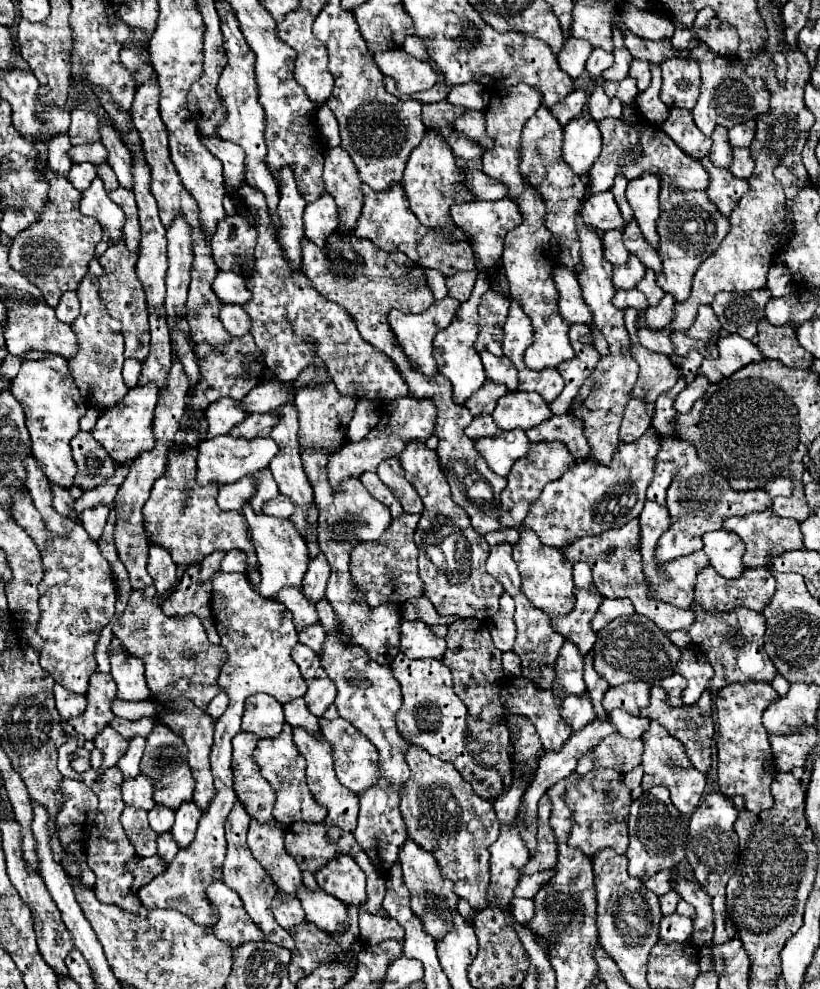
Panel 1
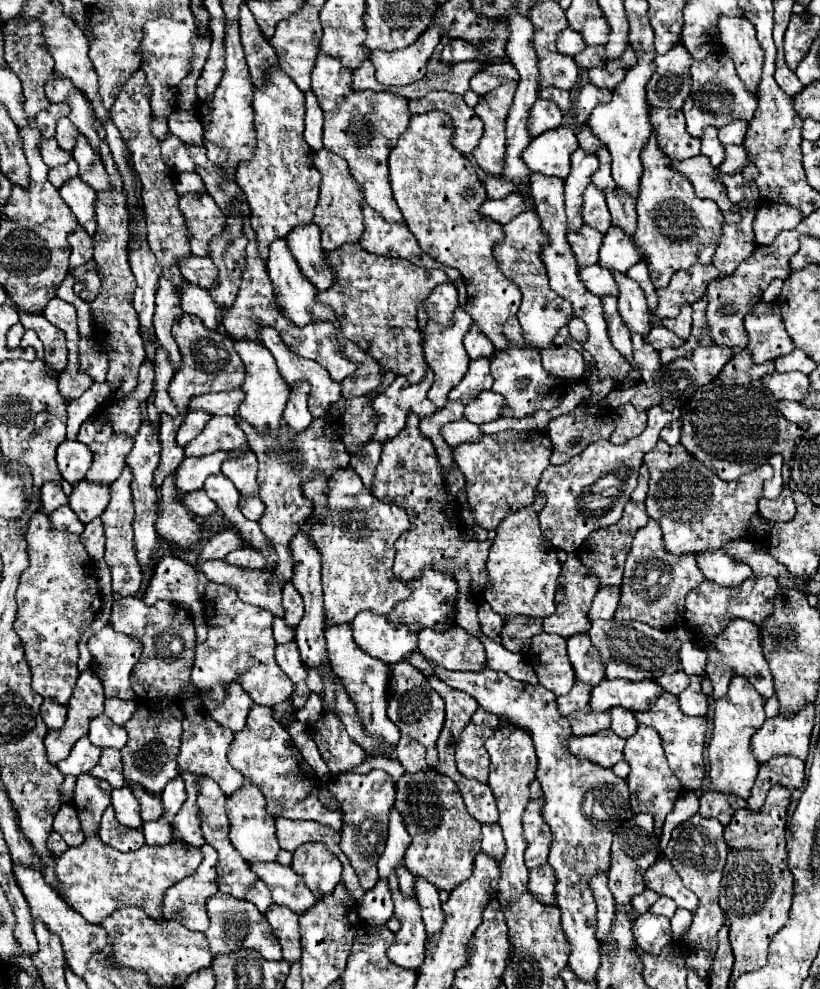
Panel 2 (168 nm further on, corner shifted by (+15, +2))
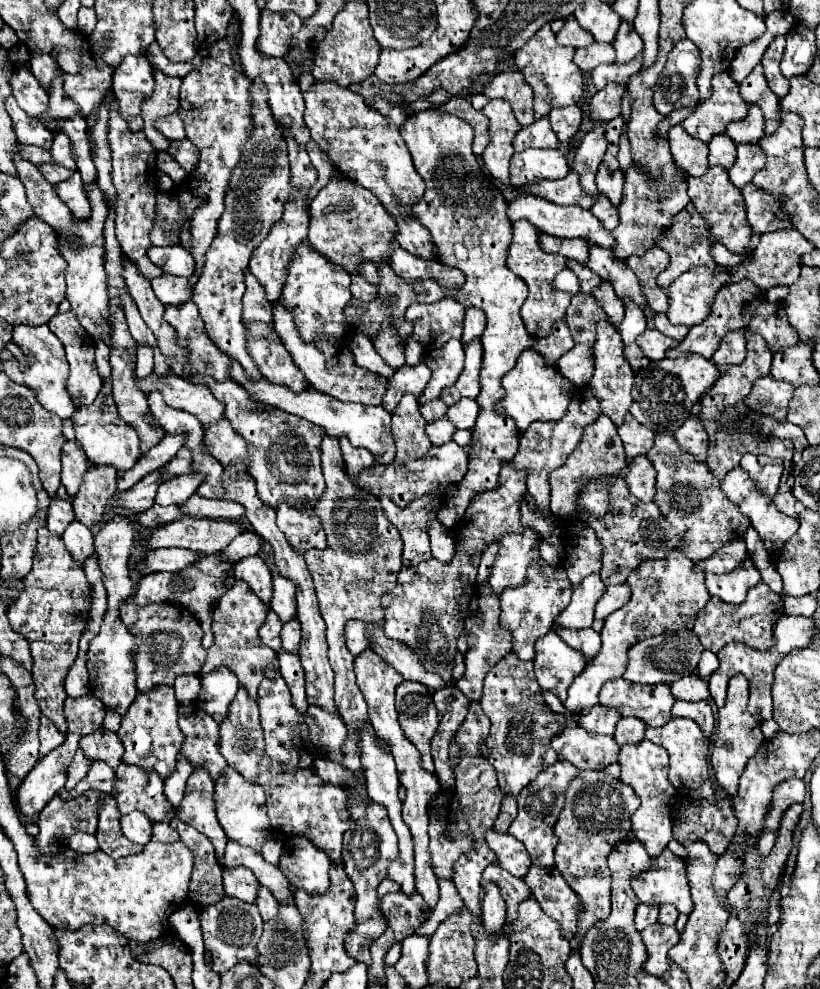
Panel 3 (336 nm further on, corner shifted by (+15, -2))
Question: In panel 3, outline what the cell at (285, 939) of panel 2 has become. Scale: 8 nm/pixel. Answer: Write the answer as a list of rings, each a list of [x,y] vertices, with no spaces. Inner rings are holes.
[[[260,885],[260,893],[258,893],[254,903],[256,903],[256,907],[258,907],[258,911],[260,911],[264,921],[278,917],[278,901],[264,885]]]

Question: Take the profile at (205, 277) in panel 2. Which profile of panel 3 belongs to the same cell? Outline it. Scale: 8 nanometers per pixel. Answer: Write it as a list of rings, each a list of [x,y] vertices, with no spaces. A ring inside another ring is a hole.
[[[180,243],[174,247],[150,247],[148,259],[170,275],[190,277],[194,273],[194,259],[188,251],[184,251],[184,247],[180,247]]]

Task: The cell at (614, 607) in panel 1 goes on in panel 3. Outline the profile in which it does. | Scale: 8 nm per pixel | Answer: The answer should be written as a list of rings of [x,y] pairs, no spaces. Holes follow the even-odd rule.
[[[626,583],[622,585],[610,585],[604,593],[604,597],[596,603],[596,619],[606,619],[612,611],[624,607],[624,603],[628,603],[632,591]]]

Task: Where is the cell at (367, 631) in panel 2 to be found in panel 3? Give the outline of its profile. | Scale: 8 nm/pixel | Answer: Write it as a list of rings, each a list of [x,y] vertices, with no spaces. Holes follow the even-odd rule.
[[[362,621],[346,623],[344,639],[346,639],[346,647],[350,649],[352,655],[360,655],[362,651],[366,651],[366,647],[370,647],[370,641],[366,639],[366,623],[362,623]]]

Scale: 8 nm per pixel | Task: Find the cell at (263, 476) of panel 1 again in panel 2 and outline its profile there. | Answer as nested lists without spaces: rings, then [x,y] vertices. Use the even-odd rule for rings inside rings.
[[[240,449],[236,455],[232,453],[230,459],[222,465],[222,475],[228,477],[242,497],[256,497],[258,495],[258,481],[256,481],[256,455],[250,449]]]

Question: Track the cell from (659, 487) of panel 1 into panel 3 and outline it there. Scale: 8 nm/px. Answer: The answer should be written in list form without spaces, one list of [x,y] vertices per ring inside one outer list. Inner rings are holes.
[[[636,457],[630,463],[630,471],[626,475],[626,483],[640,501],[650,503],[654,499],[656,491],[656,469],[646,457]]]

